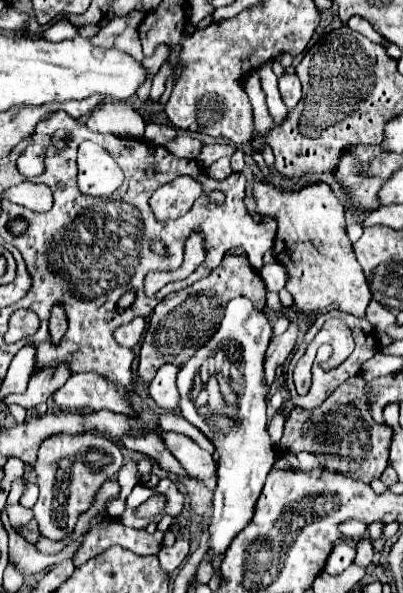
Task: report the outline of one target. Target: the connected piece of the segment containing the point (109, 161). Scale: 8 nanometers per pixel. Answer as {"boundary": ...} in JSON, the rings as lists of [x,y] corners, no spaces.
{"boundary":[[[90,140],[83,141],[78,148],[77,159],[80,155],[91,156],[90,159],[77,160],[78,169],[81,169],[78,170],[81,193],[101,197],[111,195],[121,187],[123,173],[119,165],[99,144]]]}

